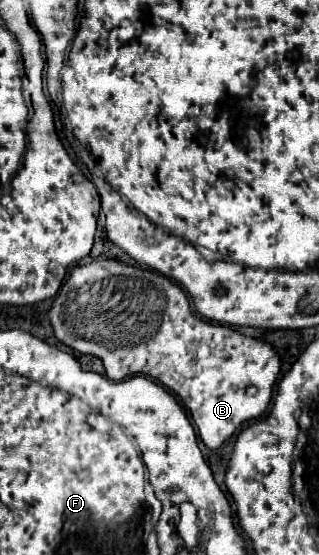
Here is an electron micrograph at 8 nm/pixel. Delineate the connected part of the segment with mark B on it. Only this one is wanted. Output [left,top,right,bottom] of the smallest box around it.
[48,259,281,449]

